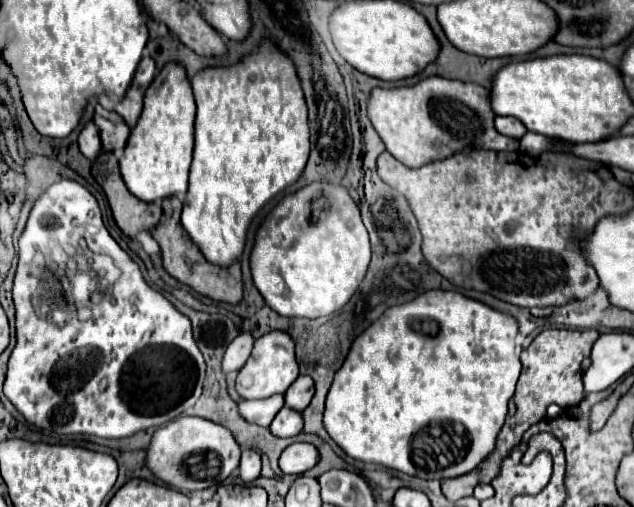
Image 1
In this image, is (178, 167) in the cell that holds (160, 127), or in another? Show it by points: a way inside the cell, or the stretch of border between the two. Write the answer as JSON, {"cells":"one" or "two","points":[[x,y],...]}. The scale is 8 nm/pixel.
{"cells":"one","points":[[181,166]]}

